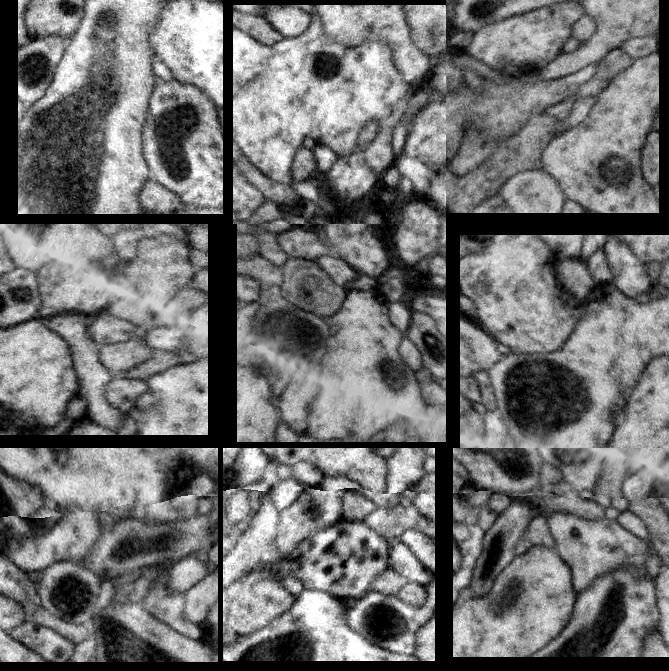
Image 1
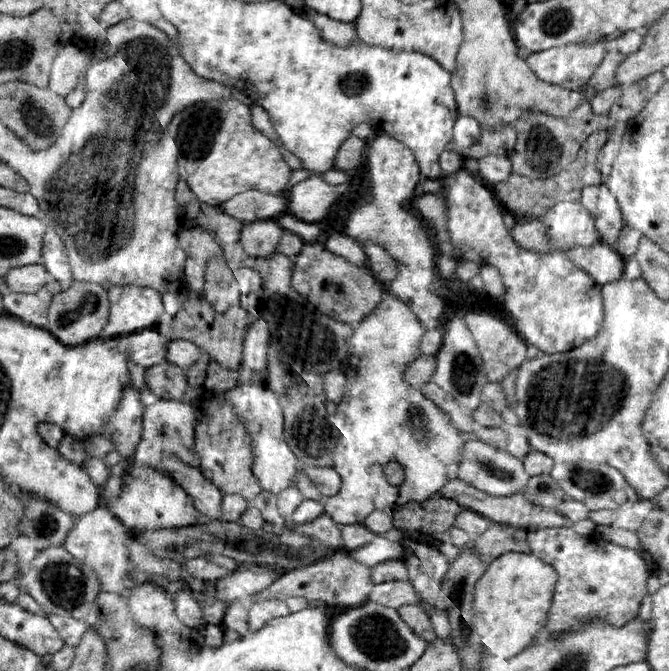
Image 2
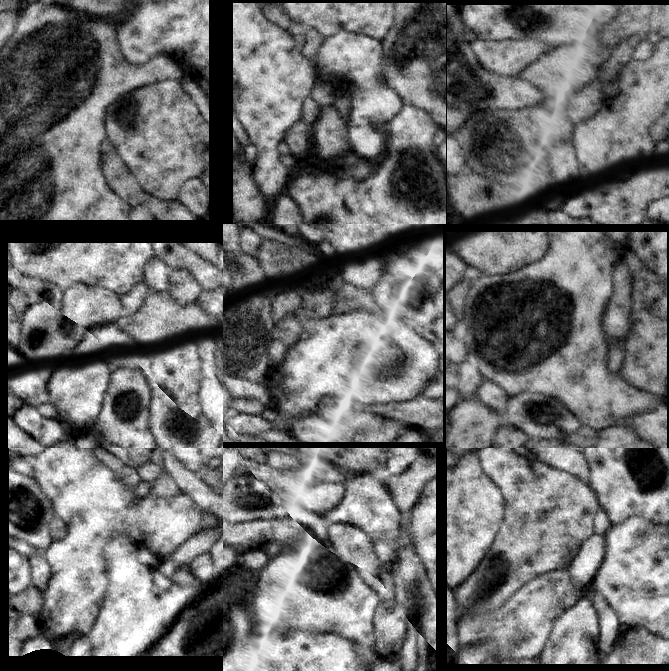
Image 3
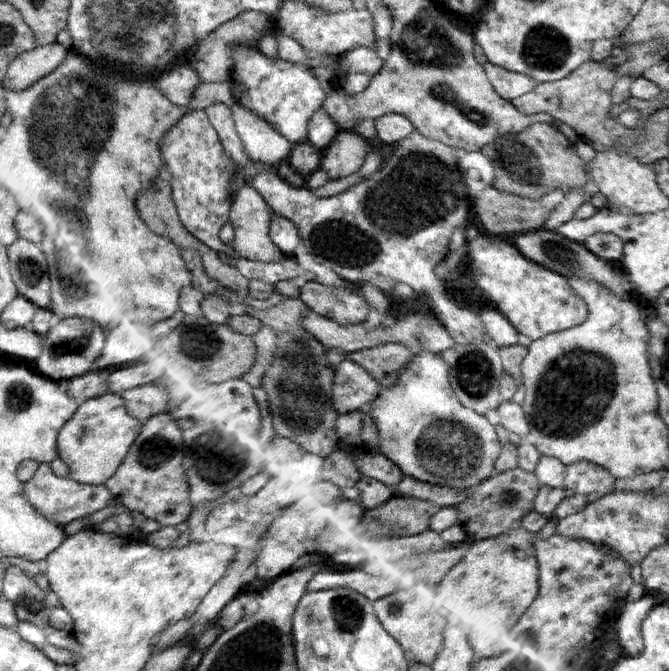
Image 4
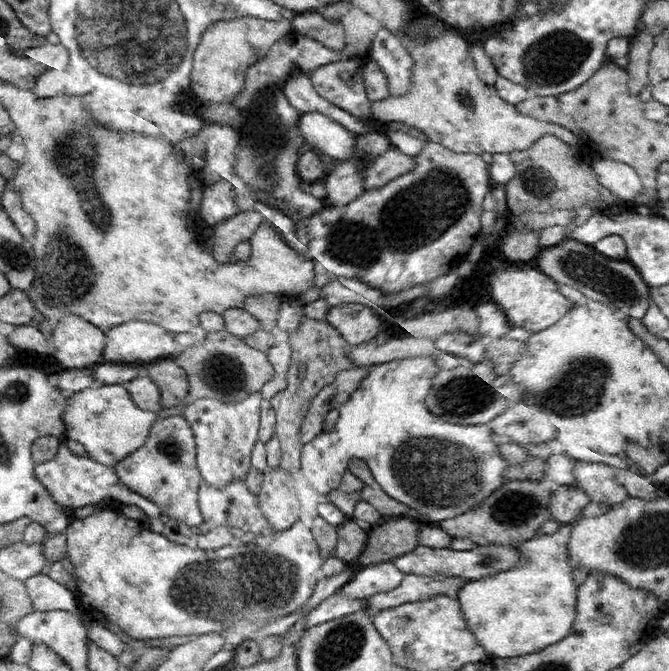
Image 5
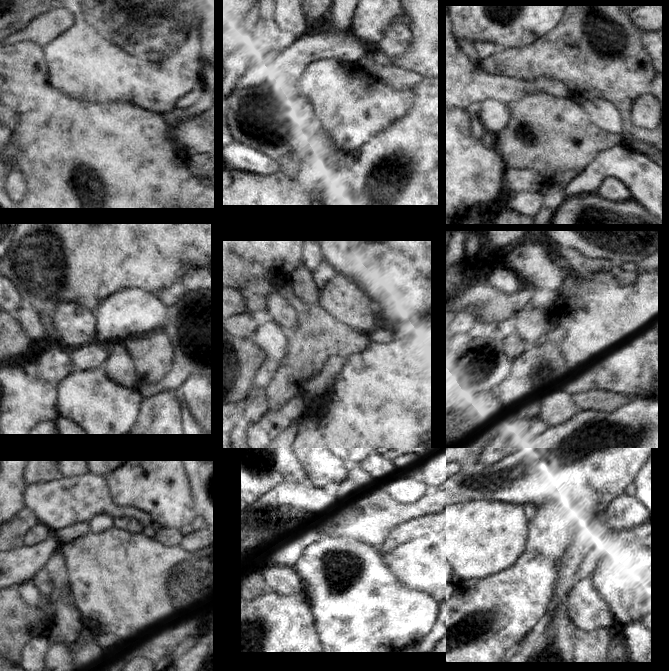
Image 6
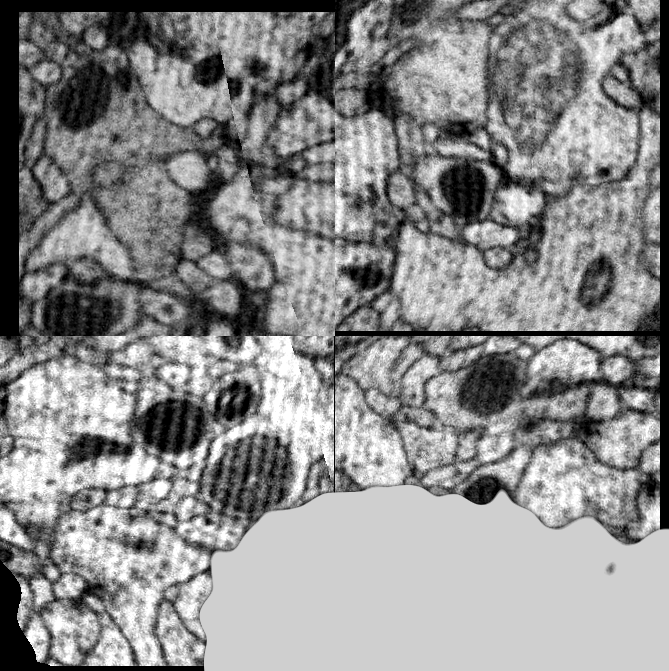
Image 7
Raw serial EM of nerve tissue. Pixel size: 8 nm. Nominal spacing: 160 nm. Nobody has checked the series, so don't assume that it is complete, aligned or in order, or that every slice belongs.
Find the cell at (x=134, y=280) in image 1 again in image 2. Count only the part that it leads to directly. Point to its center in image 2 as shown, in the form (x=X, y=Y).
(x=221, y=287)

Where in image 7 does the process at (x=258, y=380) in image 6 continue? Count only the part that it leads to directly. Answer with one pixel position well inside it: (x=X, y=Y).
(x=420, y=371)

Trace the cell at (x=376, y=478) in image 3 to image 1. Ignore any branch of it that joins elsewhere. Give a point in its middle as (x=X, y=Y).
(x=428, y=551)

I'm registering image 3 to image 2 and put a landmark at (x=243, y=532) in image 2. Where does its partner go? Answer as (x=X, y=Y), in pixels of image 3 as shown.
(x=197, y=464)

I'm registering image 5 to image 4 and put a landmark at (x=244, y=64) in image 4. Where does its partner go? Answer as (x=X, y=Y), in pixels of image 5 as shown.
(x=239, y=73)

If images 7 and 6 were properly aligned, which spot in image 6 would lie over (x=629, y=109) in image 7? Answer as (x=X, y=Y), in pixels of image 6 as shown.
(x=56, y=40)

